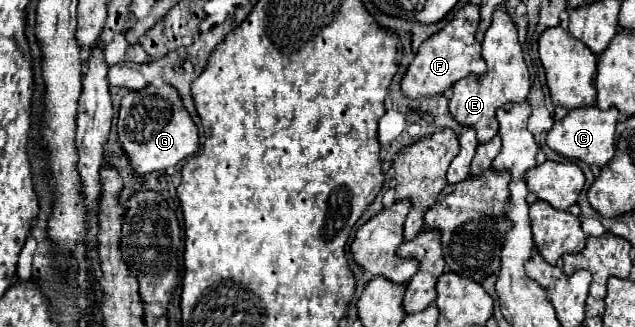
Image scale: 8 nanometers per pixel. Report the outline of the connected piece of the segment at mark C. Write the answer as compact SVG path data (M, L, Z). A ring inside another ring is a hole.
M581 108L571 110L563 120L555 122L555 126L547 134L547 146L571 160L581 160L589 166L603 168L607 162L611 162L615 154L615 126L619 122L617 112L599 112L599 108Z

